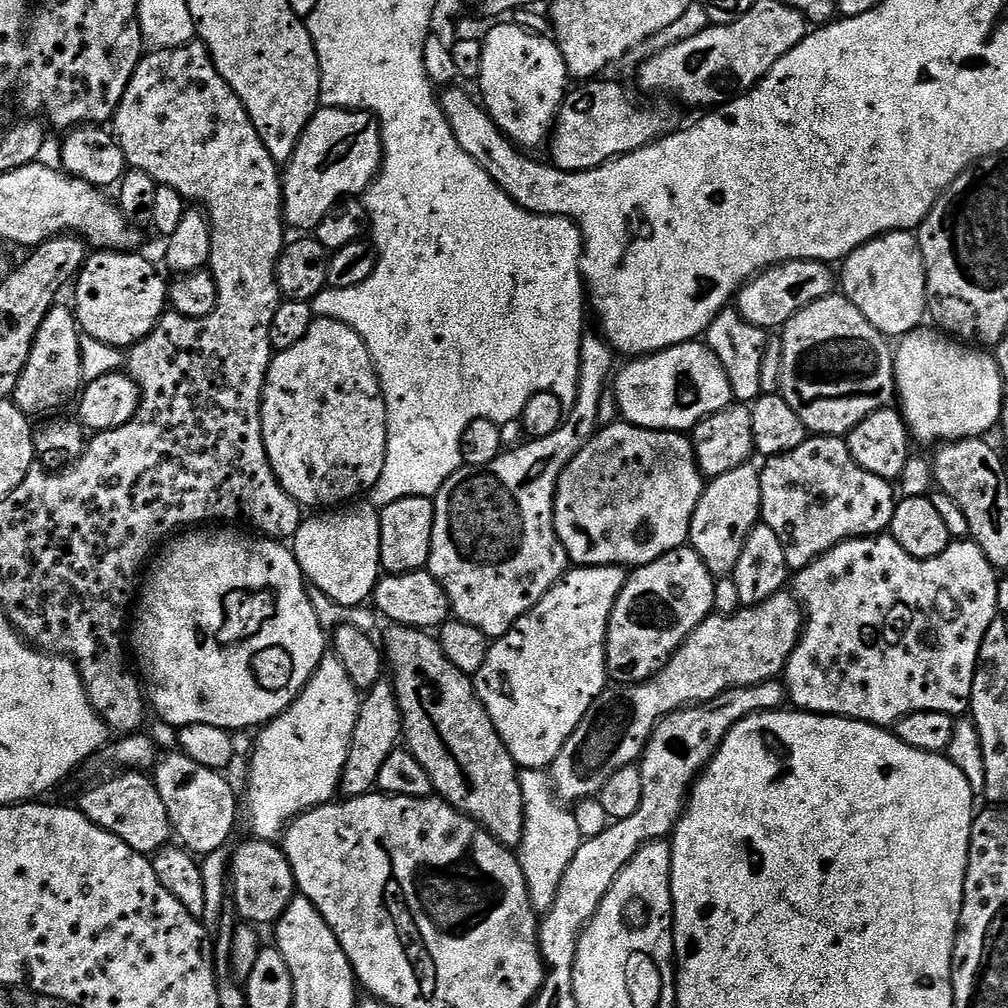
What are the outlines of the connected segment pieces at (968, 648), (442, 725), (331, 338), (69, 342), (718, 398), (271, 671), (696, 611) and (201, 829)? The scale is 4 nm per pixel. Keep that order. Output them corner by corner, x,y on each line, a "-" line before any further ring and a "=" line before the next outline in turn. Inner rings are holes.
890,534
865,536
863,540
847,540
834,546
826,554
810,562
810,566
799,569
790,580
790,591
800,601
806,623
800,633
800,641
796,643
796,649
790,654
788,667
782,673
786,681
787,699
793,700
796,703
793,705
801,712
814,712
821,716
845,716
851,720
881,726
894,726
903,716
914,714
918,710
938,710
957,718
963,717
972,703
976,663
980,657
980,647
986,638
986,630
990,630
990,622
994,622
999,589
997,569
992,567
980,547
968,538
957,539
948,545
945,552
929,560
919,560
906,554
906,550
902,550
902,546
898,546
898,542
=
392,626
389,629
389,632
384,636
384,640
382,639
382,651
386,657
387,667
390,669
390,676
392,672
390,683
398,698
403,743
406,745
408,751
414,754
414,758
418,758
422,770
426,770
426,774
430,774
430,782
432,783
435,795
439,799
444,800
448,804
453,804
464,816
469,816
470,819
475,820
480,827
486,829
500,844
505,846
519,845
520,835
523,832
523,800
522,790
519,788
519,782
517,780
518,765
514,762
510,750
506,750
506,746
502,742
498,730
494,730
494,722
490,722
490,714
482,706
482,702
476,693
473,677
466,675
462,670
458,670
458,666
454,666
454,662
450,662
450,658
446,658
440,641
435,635
429,634
427,631
419,628
=
313,319
310,331
302,342
290,346
290,350
282,350
272,357
272,364
268,367
268,377
264,383
264,397
260,403
260,417
262,418
262,438
266,446
266,454
270,458
270,466
286,494
294,498
308,510
328,510
333,506
343,505
345,502
355,501
363,494
371,493
378,482
386,462
386,442
388,441
388,415
384,395
380,393
380,379
376,376
376,367
372,365
370,354
358,334
350,326
337,320
=
53,306
46,314
42,326
32,343
26,366
11,394
17,408
29,418
44,418
59,413
68,403
77,399
82,388
82,354
80,353
80,326
76,322
76,313
71,307
=
693,342
679,344
673,348
663,348
662,351
650,356
629,359
625,364
628,365
624,369
621,367
614,376
616,404
624,415
621,417
627,423
639,428
687,433
707,416
718,414
718,410
733,403
730,378
726,378
726,370
722,370
722,362
718,362
718,358
708,349
707,343
=
196,526
191,530
181,531
175,538
169,539
155,553
139,585
138,595
134,600
134,615
130,620
130,652
134,657
135,667
146,685
146,700
151,711
153,708
166,723
173,724
173,729
176,730
191,724
218,726
229,730
256,730
286,711
296,701
298,694
326,655
324,649
326,631
319,624
314,608
310,604
310,598
307,597
308,587
304,571
298,566
291,547
279,540
257,538
255,535
245,534
228,526
=
690,546
675,548
662,558
635,569
625,579
622,594
614,602
614,610
608,619
608,643
604,653
608,659
608,675
616,684
641,684
659,674
698,625
714,612
716,580
702,558
=
173,750
169,756
161,755
154,765
156,789
162,794
162,802
166,802
175,839
200,858
227,845
236,828
236,792
224,775
223,771
198,766
194,758
179,750

